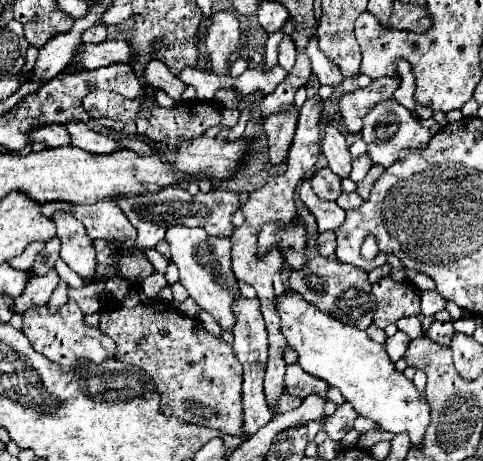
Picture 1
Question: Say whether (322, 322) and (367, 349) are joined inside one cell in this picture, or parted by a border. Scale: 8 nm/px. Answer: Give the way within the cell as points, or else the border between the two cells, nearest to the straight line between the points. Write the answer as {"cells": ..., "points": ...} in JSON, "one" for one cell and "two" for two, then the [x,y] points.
{"cells":"one","points":[[343,338]]}

